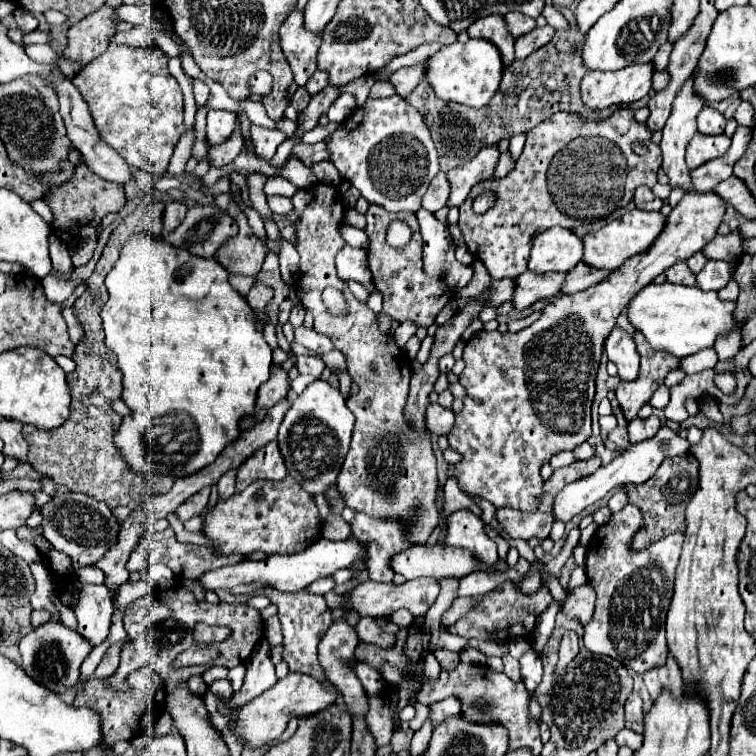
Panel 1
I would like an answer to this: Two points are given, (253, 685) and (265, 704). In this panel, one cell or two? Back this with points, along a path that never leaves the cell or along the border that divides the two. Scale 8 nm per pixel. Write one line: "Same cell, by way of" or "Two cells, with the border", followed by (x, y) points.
Two cells, with the border (225, 706), (229, 710), (240, 710), (246, 703), (259, 697), (264, 691), (276, 685), (279, 681)

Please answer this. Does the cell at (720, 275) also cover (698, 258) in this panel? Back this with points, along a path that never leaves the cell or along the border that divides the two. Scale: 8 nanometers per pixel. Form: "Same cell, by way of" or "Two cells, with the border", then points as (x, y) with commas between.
Two cells, with the border (696, 275), (704, 268), (704, 265), (706, 265), (706, 263), (709, 260)

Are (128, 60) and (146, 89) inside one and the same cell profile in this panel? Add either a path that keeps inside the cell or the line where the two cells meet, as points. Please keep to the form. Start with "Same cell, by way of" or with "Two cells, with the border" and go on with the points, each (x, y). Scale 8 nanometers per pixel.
Same cell, by way of (132, 78)

